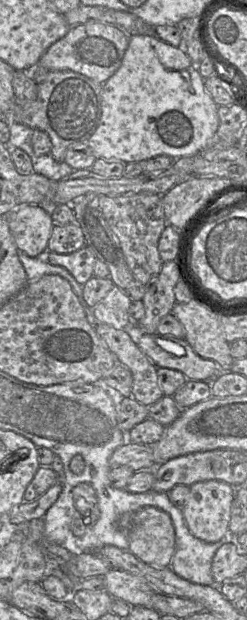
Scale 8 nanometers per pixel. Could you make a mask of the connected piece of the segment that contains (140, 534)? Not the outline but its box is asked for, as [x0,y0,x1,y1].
[128,507,176,568]

